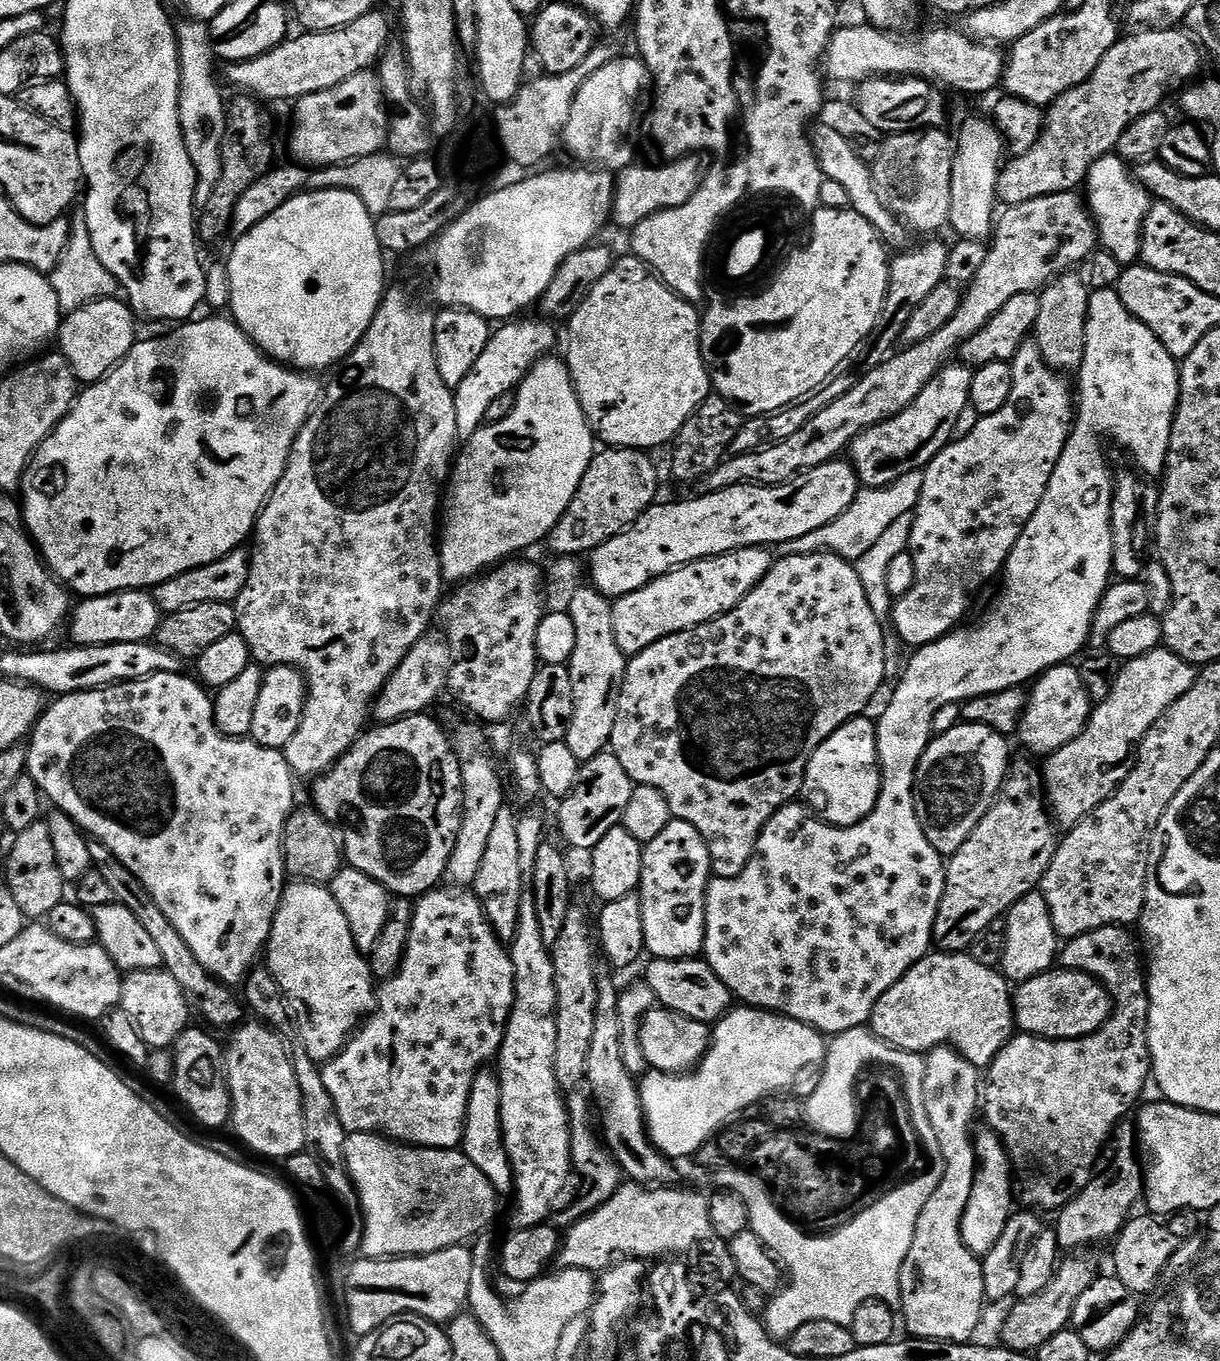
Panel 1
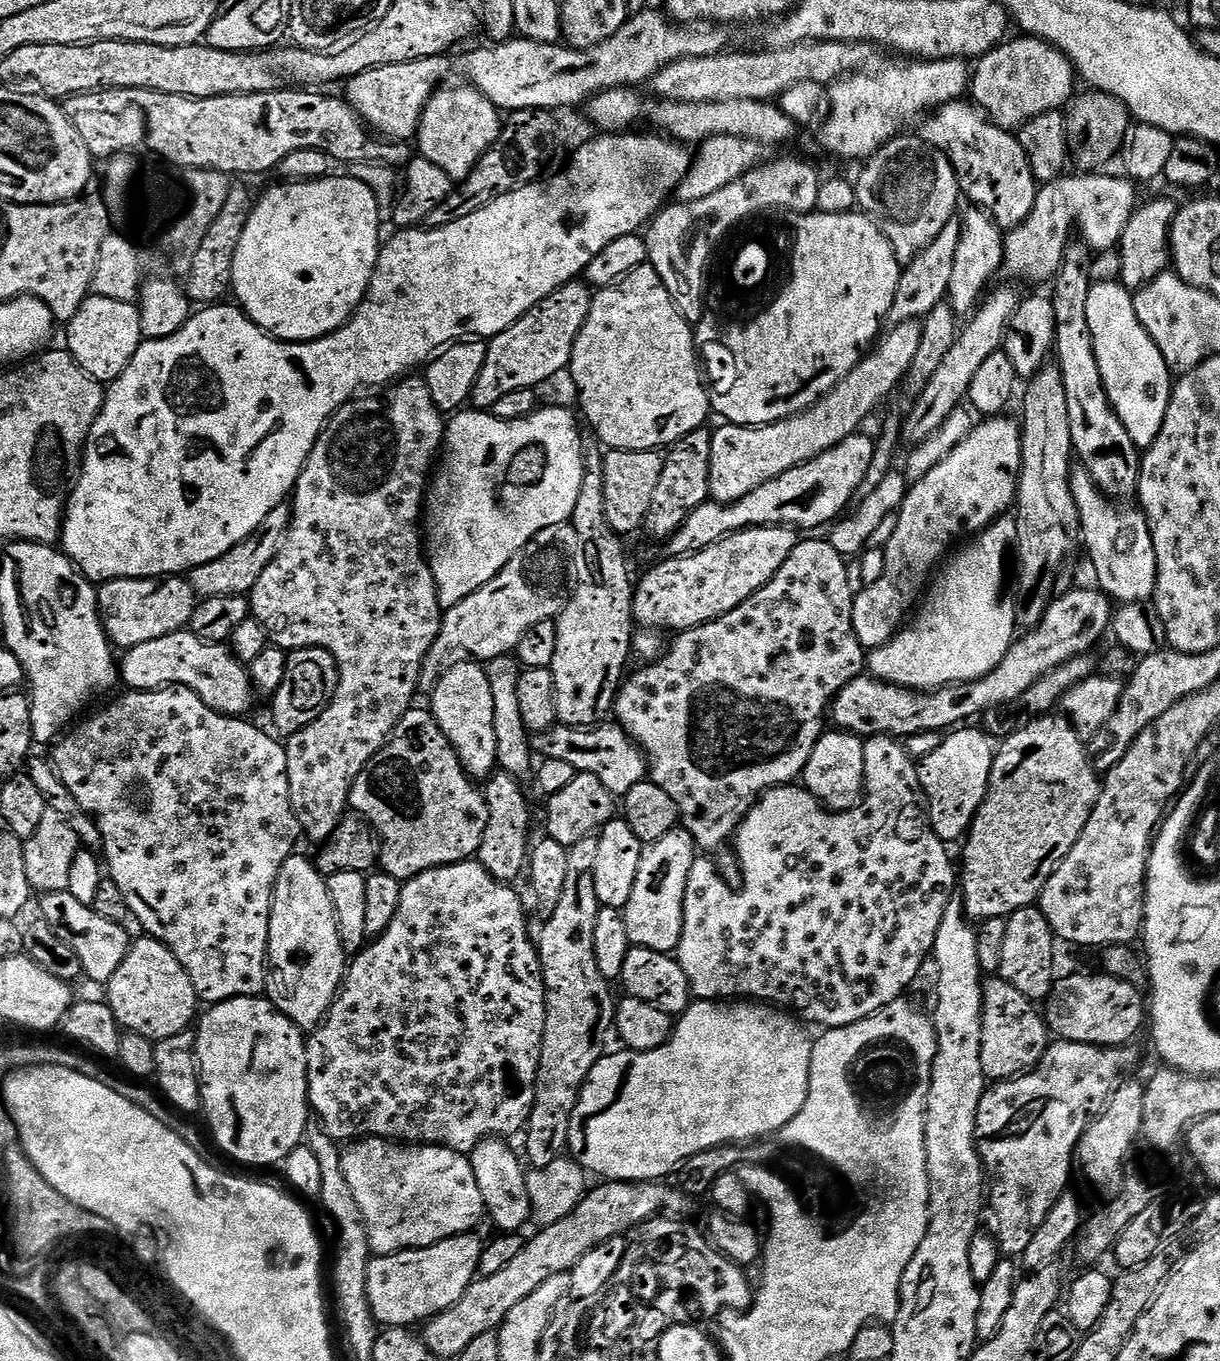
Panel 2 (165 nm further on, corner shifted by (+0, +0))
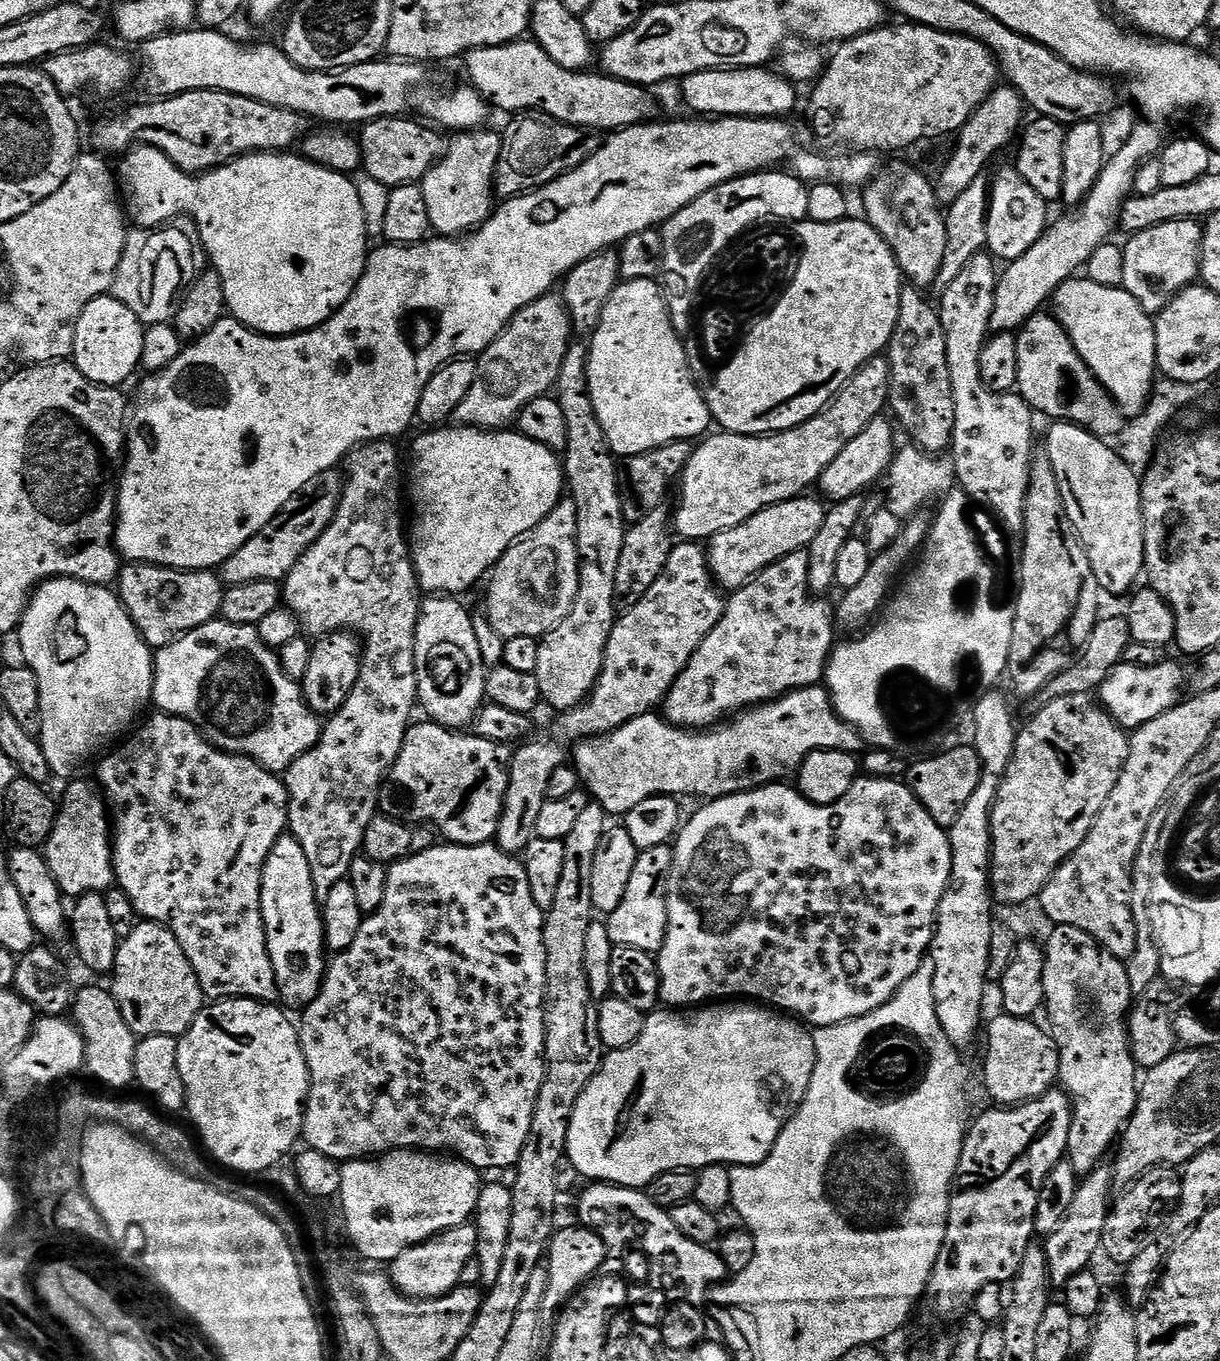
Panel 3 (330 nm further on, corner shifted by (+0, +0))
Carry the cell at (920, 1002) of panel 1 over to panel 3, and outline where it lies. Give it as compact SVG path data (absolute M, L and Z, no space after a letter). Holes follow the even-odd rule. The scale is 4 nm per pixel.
M999 1015L986 1024L988 1057L984 1060L984 1072L988 1077L984 1080L984 1088L992 1099L991 1103L996 1106L1015 1106L1027 1100L1037 1100L1042 1094L1053 1091L1060 1078L1060 1055L1051 1031L1047 1027L1039 1028L1035 1024L1037 1021L1027 1016Z

